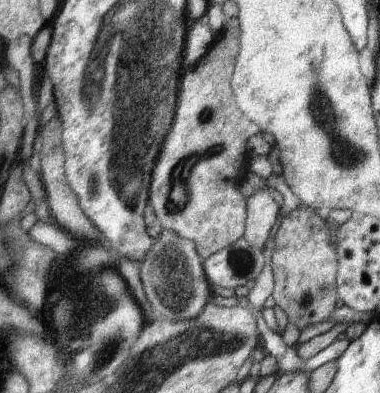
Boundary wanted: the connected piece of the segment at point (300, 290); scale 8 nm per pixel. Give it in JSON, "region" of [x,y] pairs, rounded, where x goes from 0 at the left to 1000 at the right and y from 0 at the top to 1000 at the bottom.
{"region":[[[800,519],[747,550],[726,585],[711,667],[726,715],[716,758],[753,794],[758,819],[779,824],[789,840],[813,824],[858,819],[892,763],[884,753],[889,651],[863,595],[853,560]]]}

